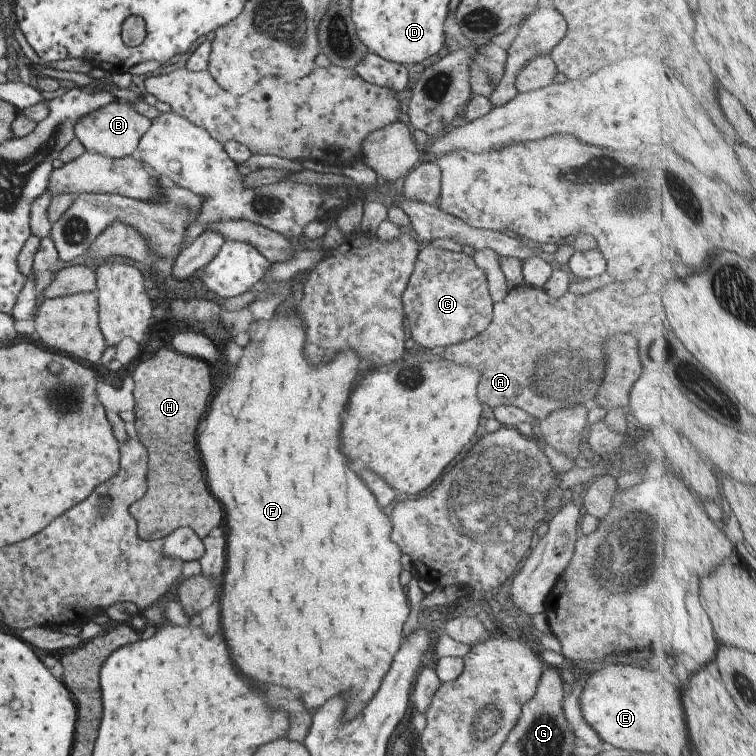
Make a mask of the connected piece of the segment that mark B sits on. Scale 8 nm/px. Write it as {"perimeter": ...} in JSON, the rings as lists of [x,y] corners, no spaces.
{"perimeter":[[[118,97],[88,116],[78,120],[74,126],[74,137],[85,146],[86,151],[96,152],[110,158],[124,158],[137,153],[138,143],[152,124],[151,120],[140,114],[129,101]]]}

